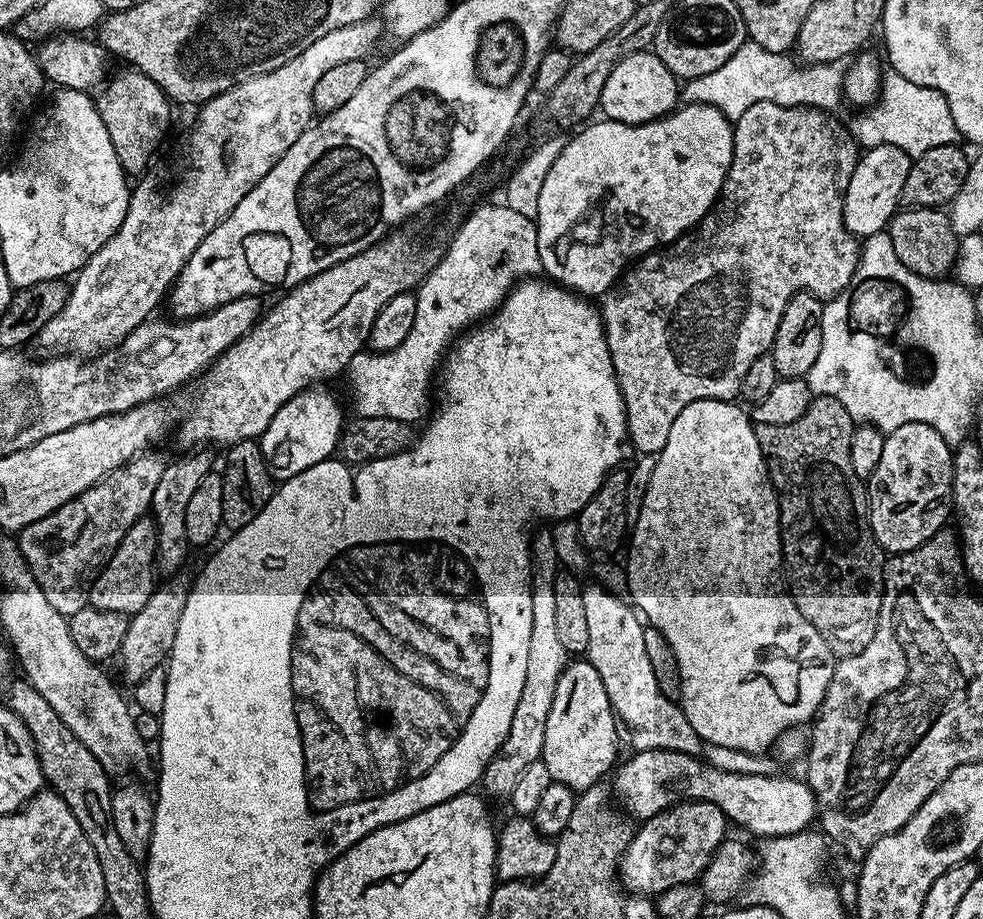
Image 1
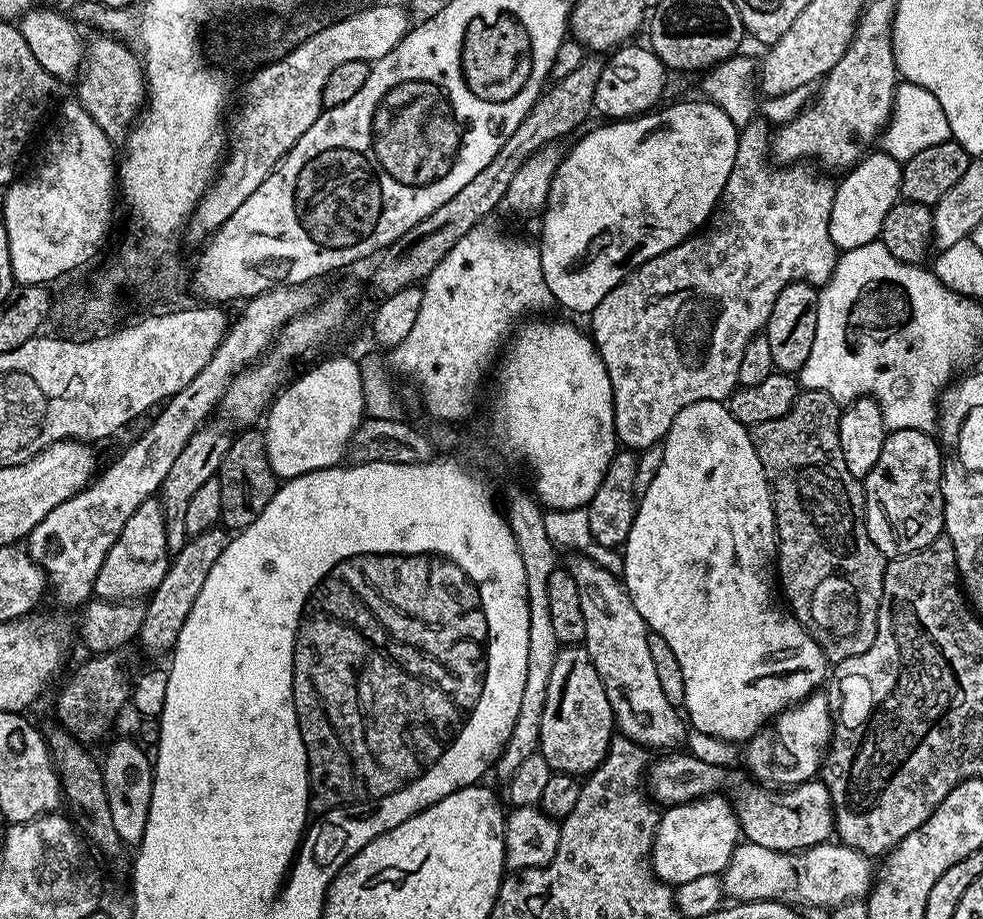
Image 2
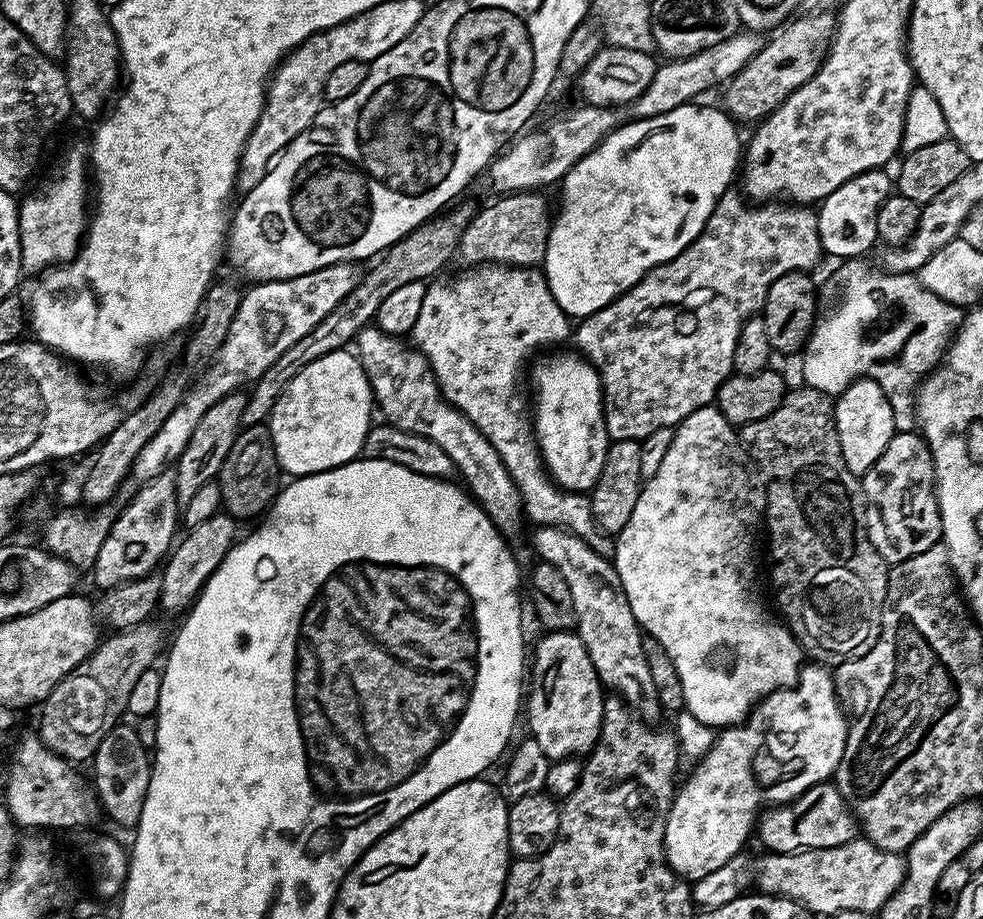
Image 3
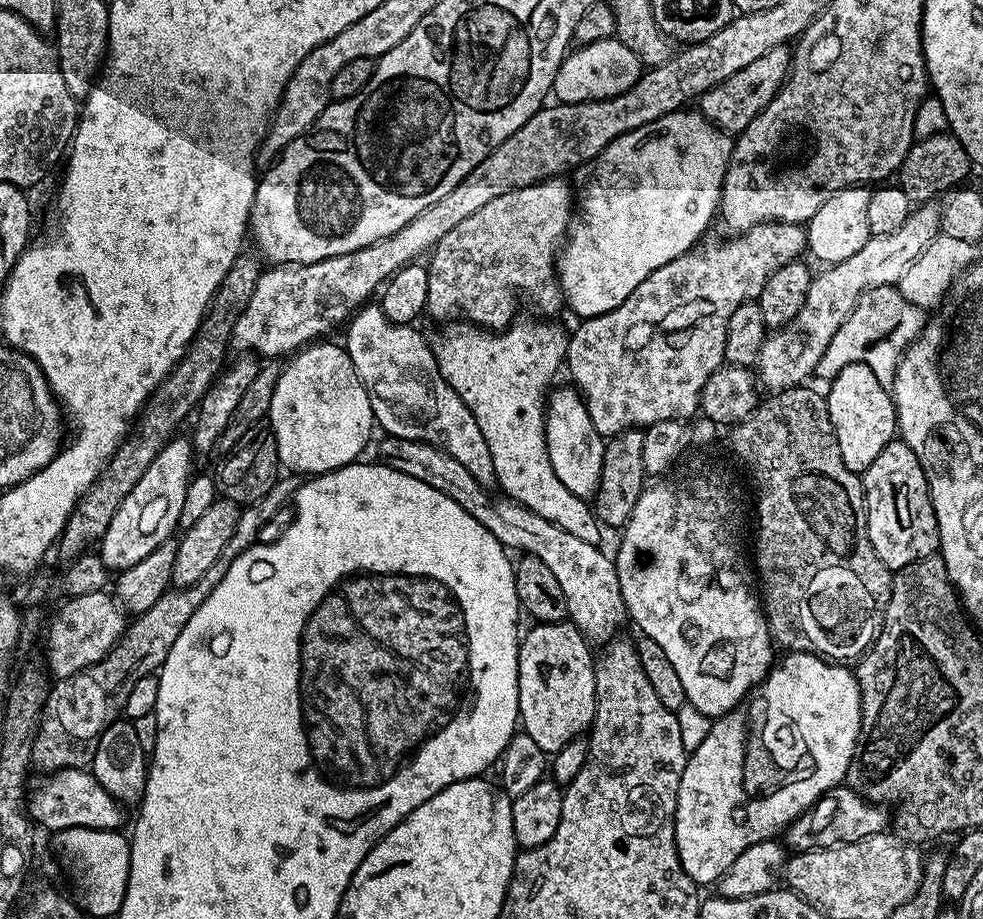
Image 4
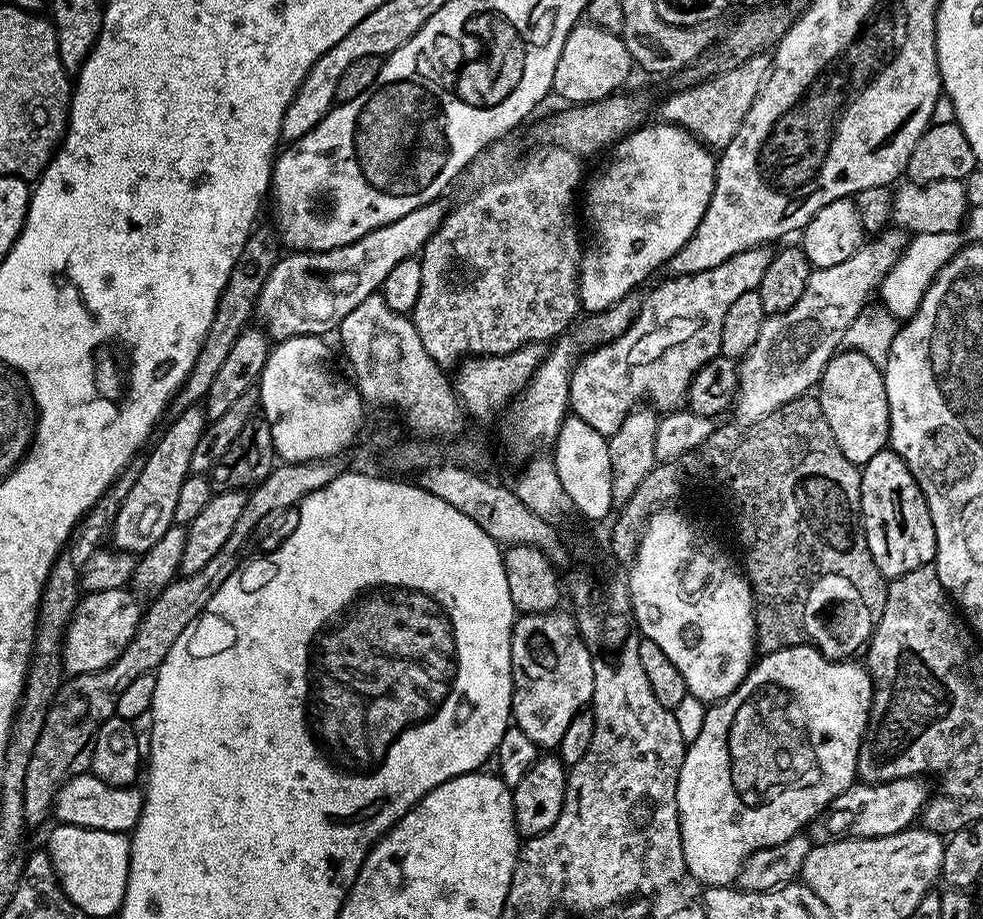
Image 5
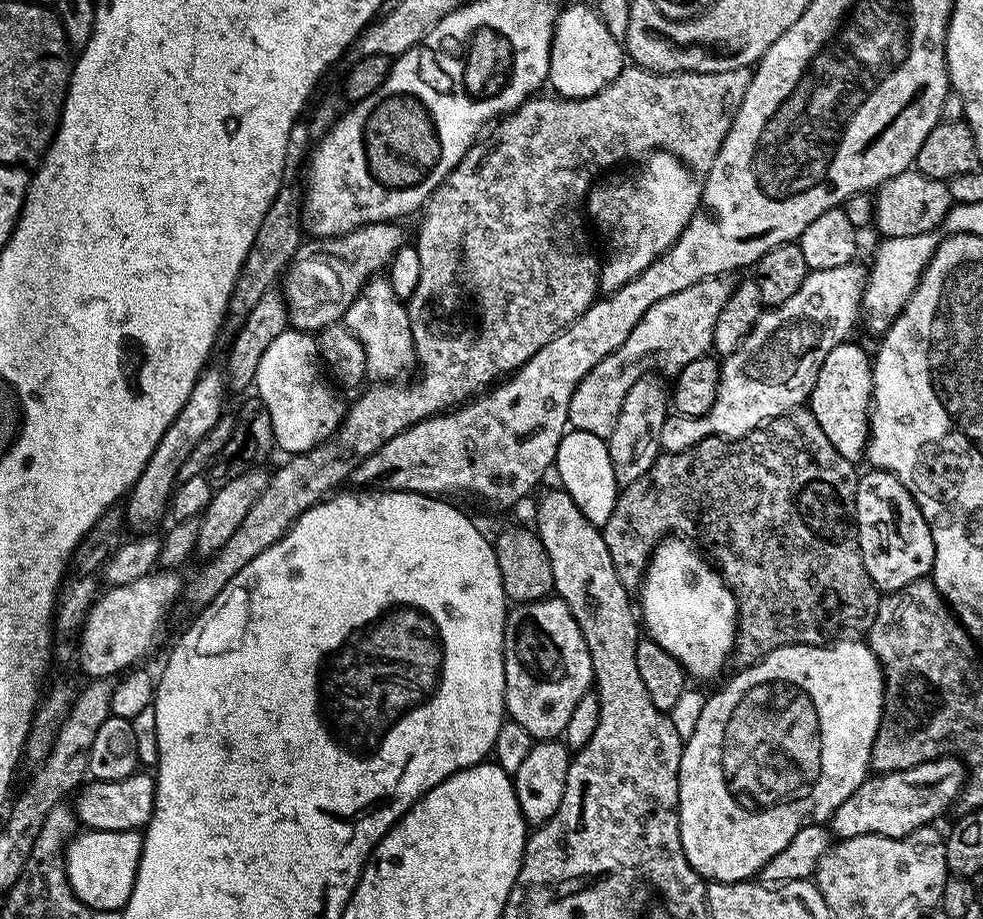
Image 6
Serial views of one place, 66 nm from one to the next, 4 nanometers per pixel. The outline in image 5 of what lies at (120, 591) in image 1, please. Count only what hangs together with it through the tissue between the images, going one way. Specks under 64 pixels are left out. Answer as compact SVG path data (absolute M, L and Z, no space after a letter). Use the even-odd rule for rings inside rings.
M197 406L187 408L175 419L164 433L159 433L160 441L158 436L155 443L147 449L148 457L146 452L140 464L138 482L130 486L130 494L126 494L122 510L118 510L111 543L121 552L143 554L150 550L150 546L154 546L154 542L158 542L158 538L162 538L162 534L166 534L168 528L173 527L178 490L182 490L182 482L186 482L186 478L192 472L190 458L194 454L194 446L198 446L198 438L202 438L204 433L206 413L203 407Z

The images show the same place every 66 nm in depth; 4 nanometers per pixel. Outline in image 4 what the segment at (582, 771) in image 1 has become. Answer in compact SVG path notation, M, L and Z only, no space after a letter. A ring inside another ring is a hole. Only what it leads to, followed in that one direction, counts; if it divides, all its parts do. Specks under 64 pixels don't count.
M571 622L531 625L518 650L519 723L549 754L562 750L576 736L584 736L596 716L596 666L589 641Z

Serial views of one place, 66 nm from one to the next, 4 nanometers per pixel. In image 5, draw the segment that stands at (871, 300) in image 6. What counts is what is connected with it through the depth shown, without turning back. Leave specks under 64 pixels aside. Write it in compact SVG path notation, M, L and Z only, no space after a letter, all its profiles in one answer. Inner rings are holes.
M951 232L918 234L909 239L908 247L898 258L895 266L889 270L878 289L878 296L884 299L884 304L888 307L889 313L884 308L865 307L864 311L858 314L858 318L854 318L854 322L850 322L850 326L844 331L843 347L866 354L866 358L870 358L870 362L884 365L888 360L890 346L898 331L898 320L895 320L892 316L900 316L899 318L915 316L920 308L922 298L930 290L936 275L956 257L956 253L960 251L961 247L961 241L956 241Z

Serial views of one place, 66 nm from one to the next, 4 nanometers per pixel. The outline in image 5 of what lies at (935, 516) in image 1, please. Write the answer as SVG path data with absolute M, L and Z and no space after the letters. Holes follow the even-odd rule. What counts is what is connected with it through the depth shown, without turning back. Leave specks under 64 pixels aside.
M891 450L874 454L870 462L866 462L860 473L860 518L866 534L866 546L874 558L874 566L885 578L895 578L902 574L910 574L910 570L918 570L918 566L932 564L936 558L936 535L934 522L930 518L930 510L926 506L923 490L918 486L914 474L906 466L906 462Z

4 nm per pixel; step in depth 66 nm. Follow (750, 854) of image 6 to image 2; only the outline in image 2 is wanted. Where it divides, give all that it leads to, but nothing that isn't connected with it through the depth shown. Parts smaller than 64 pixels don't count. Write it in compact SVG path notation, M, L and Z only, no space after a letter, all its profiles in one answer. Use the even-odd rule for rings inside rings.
M824 694L805 696L798 704L793 704L764 725L751 740L747 741L744 760L761 785L791 786L813 779L821 771L828 745L832 738L832 712L828 708L828 697ZM713 794L701 800L692 800L688 804L673 804L665 812L668 813L665 816L663 813L656 821L656 837L652 839L650 849L650 868L656 879L675 886L682 882L694 882L694 878L723 873L742 836L733 805L723 795Z

